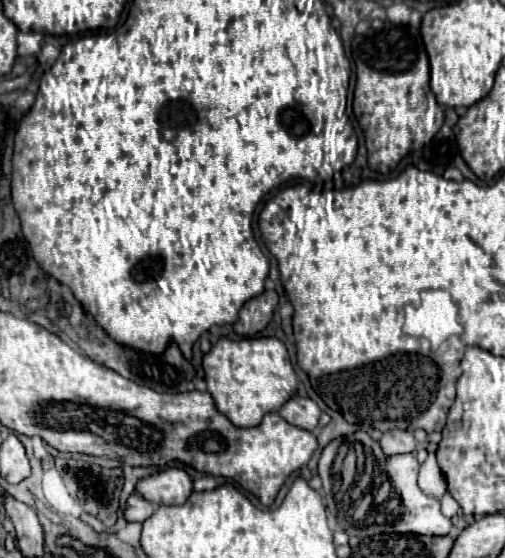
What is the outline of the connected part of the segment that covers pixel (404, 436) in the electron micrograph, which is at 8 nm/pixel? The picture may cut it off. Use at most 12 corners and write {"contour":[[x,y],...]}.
{"contour":[[389,430],[381,438],[387,456],[413,452],[417,442],[407,430]]}

